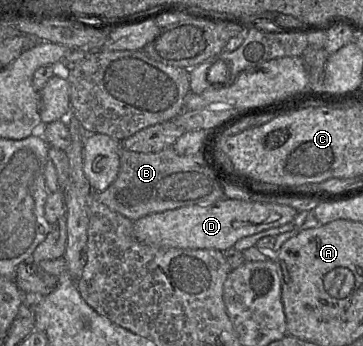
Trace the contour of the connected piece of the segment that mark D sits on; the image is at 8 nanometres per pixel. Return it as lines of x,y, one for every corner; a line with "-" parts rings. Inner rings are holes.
223,199
206,205
191,205
153,213
133,222
133,232
138,241
162,248
215,249
225,251
241,238
282,226
292,221
297,210
290,206

